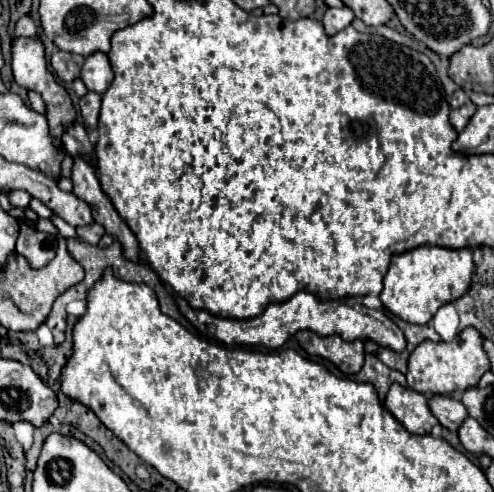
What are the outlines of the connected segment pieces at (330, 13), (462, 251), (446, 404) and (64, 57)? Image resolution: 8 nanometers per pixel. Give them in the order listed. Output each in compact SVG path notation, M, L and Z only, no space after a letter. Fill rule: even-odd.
M343 6L343 8L327 8L325 16L323 16L323 26L325 26L325 32L329 36L333 36L335 32L343 30L345 26L351 24L351 20L355 18L355 14L351 12L351 8Z
M417 246L409 252L393 254L389 272L385 276L385 288L381 292L383 306L411 324L425 324L447 302L463 296L473 278L473 248L439 248Z
M435 394L427 404L429 404L431 412L435 414L435 418L439 420L439 424L453 430L453 432L459 428L459 424L467 416L467 408L459 400L451 398L451 396Z
M57 50L57 52L51 56L51 66L53 66L53 70L57 72L57 76L59 76L63 82L71 82L71 80L79 78L83 60L85 60L85 58L79 56L79 54L71 54L71 52Z

